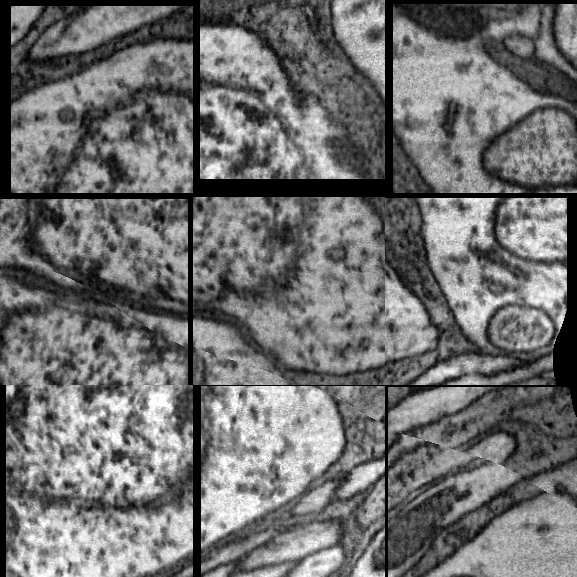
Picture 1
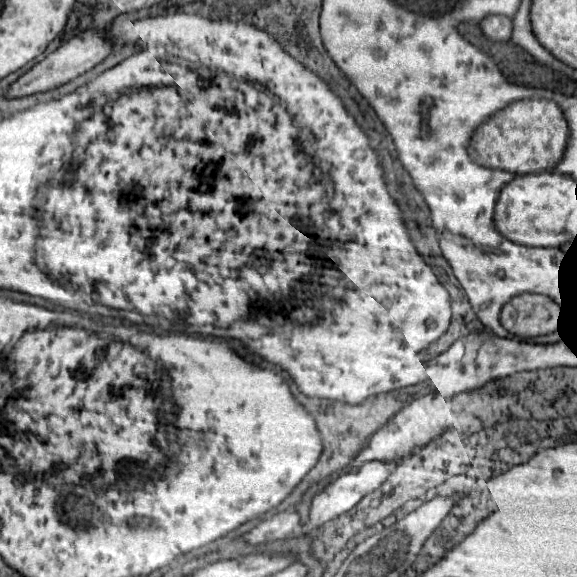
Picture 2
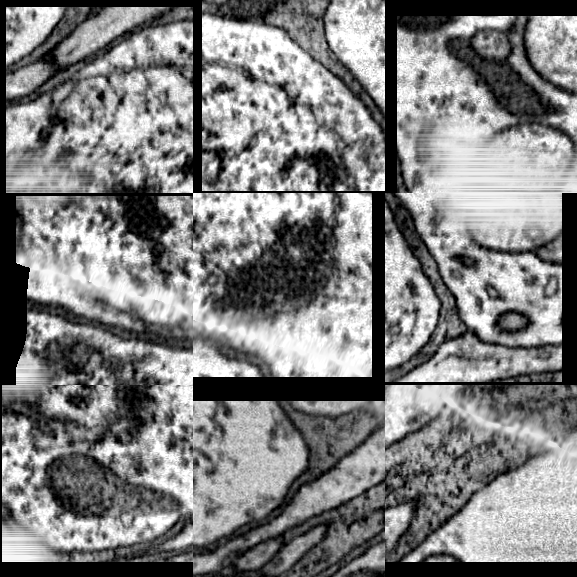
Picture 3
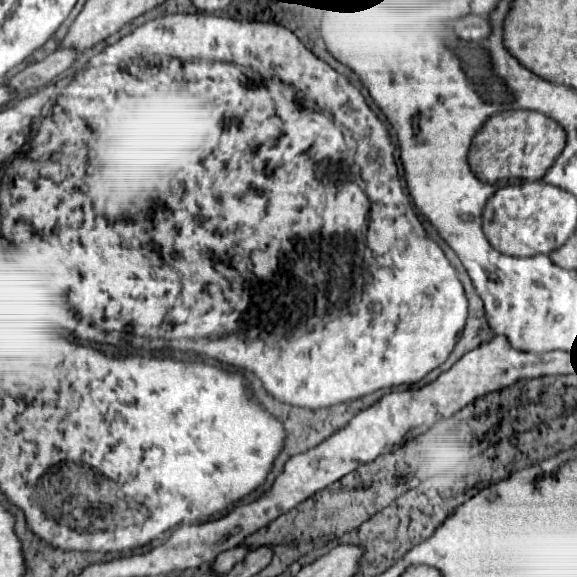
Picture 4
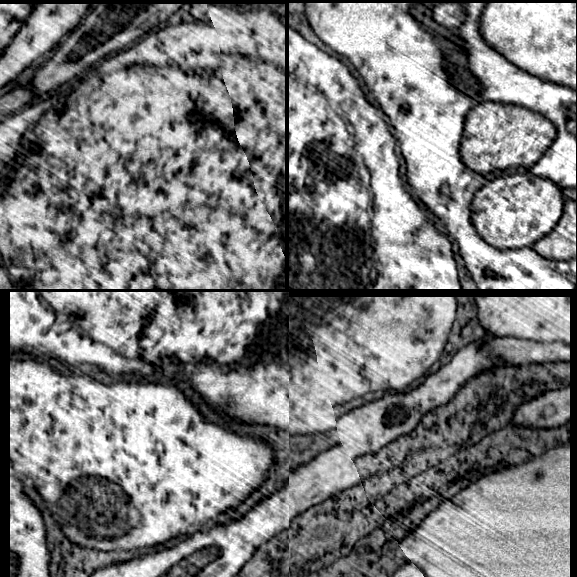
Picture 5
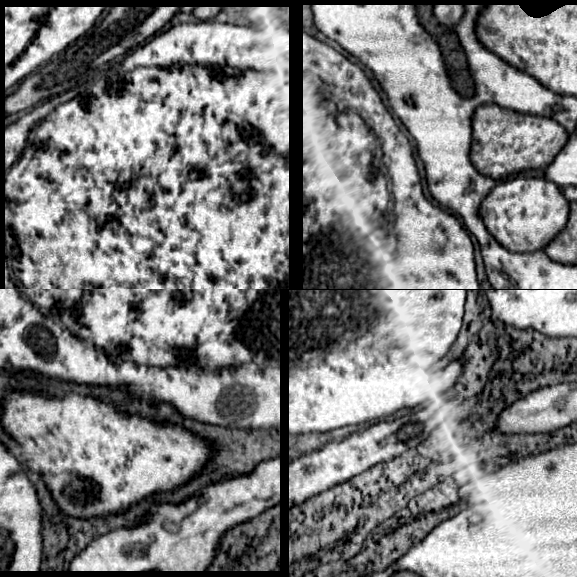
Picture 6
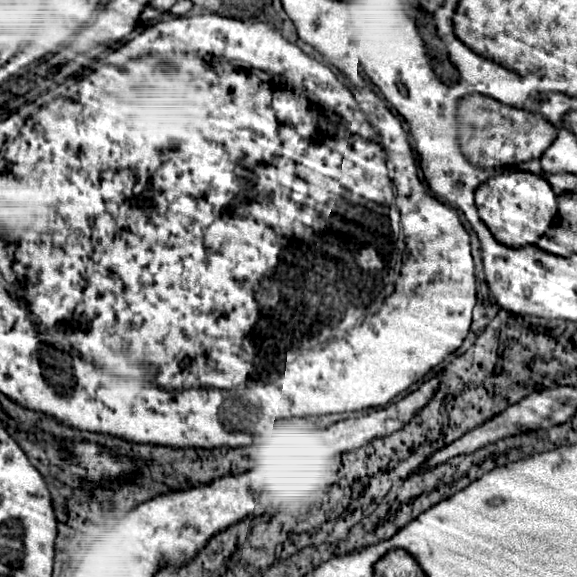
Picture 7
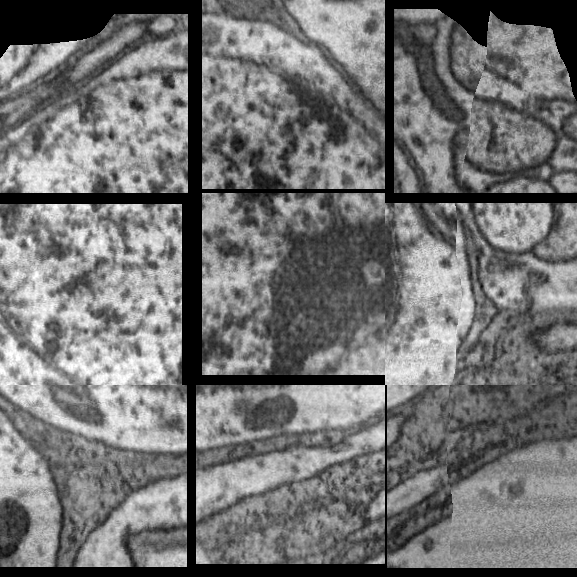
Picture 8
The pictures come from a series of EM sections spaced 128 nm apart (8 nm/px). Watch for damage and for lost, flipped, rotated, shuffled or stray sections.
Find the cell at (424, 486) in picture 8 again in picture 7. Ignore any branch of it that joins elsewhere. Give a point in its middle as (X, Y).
(542, 410)

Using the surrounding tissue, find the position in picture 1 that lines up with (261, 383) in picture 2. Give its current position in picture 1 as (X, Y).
(263, 380)

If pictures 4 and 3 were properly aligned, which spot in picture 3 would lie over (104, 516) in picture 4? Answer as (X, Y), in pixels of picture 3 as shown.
(114, 504)

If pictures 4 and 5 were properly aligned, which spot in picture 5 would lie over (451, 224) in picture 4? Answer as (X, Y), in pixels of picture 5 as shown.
(446, 217)

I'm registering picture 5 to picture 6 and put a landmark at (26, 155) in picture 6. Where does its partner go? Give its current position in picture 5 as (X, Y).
(17, 154)

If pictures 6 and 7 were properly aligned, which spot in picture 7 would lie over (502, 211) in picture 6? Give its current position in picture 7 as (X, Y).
(495, 203)

